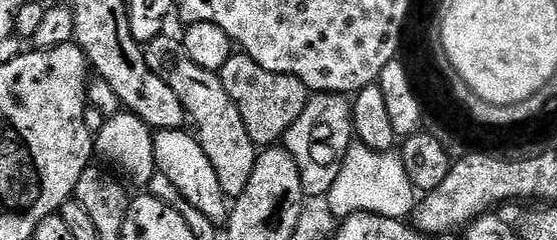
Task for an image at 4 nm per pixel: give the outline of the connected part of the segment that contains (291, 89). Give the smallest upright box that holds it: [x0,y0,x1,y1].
[219,55,307,147]

